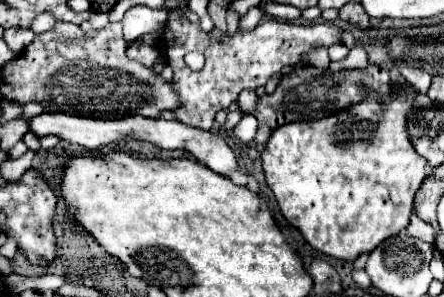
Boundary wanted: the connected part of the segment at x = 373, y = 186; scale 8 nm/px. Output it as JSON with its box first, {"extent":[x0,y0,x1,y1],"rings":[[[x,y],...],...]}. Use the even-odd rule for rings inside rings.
{"extent":[261,83,427,261],"rings":[[[409,83],[399,87],[383,101],[383,105],[379,105],[375,99],[369,99],[319,121],[285,123],[267,141],[261,153],[267,185],[275,193],[287,221],[297,227],[307,243],[317,251],[337,259],[355,261],[361,253],[373,251],[389,235],[399,233],[391,231],[391,213],[399,207],[407,209],[403,203],[407,203],[407,197],[413,197],[413,193],[419,191],[423,179],[427,177],[427,163],[413,149],[405,127],[407,115],[413,111],[411,101],[403,95],[405,87],[413,89]]]}

